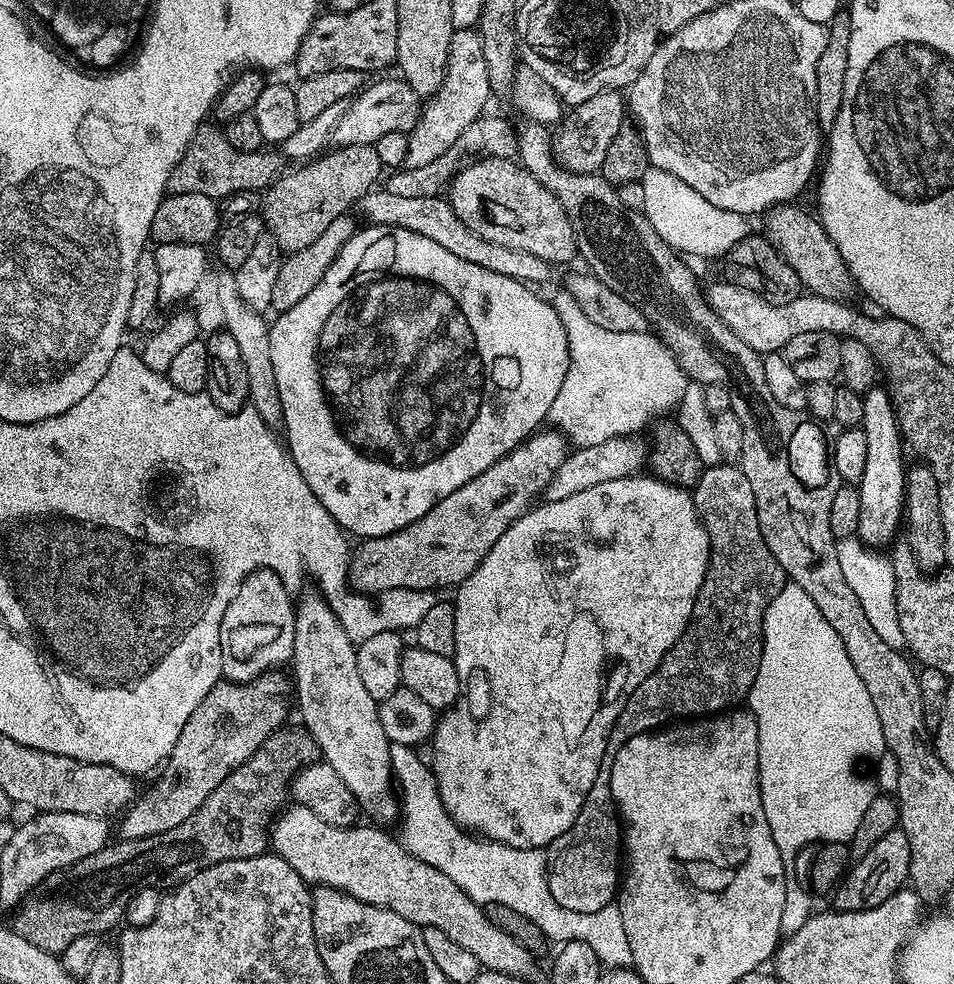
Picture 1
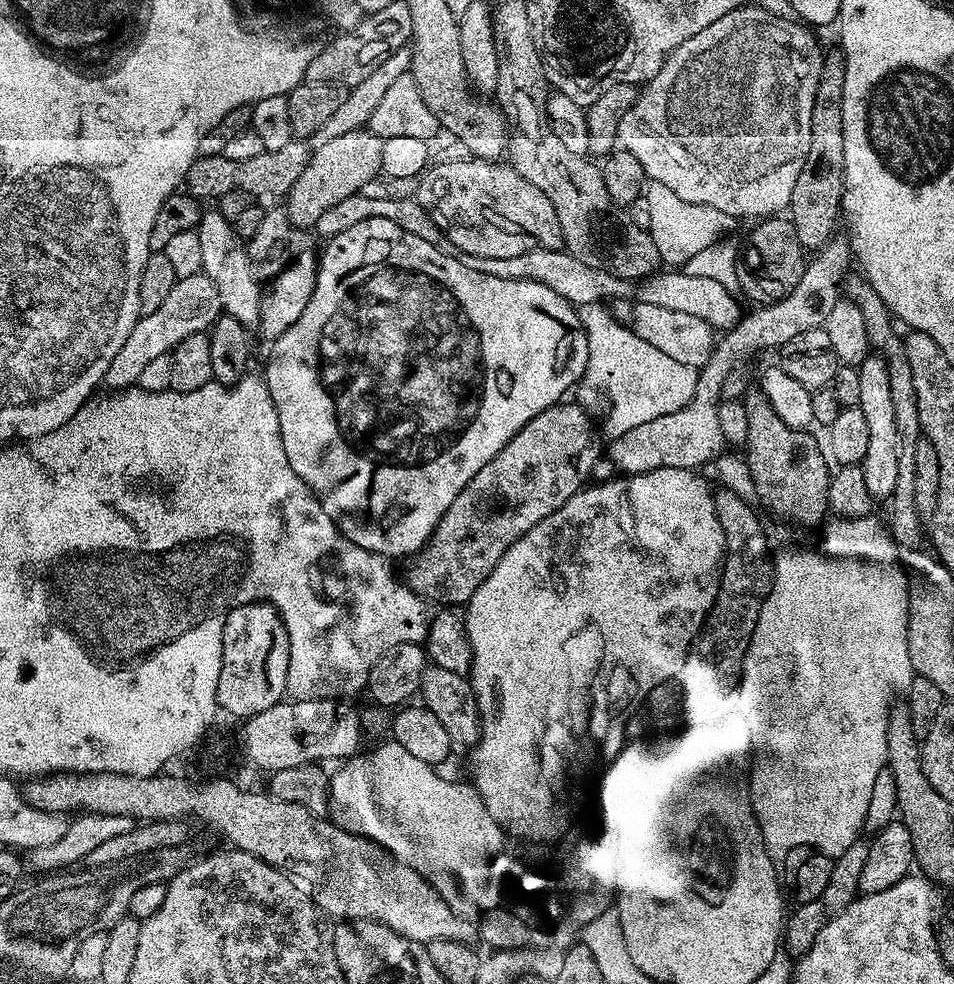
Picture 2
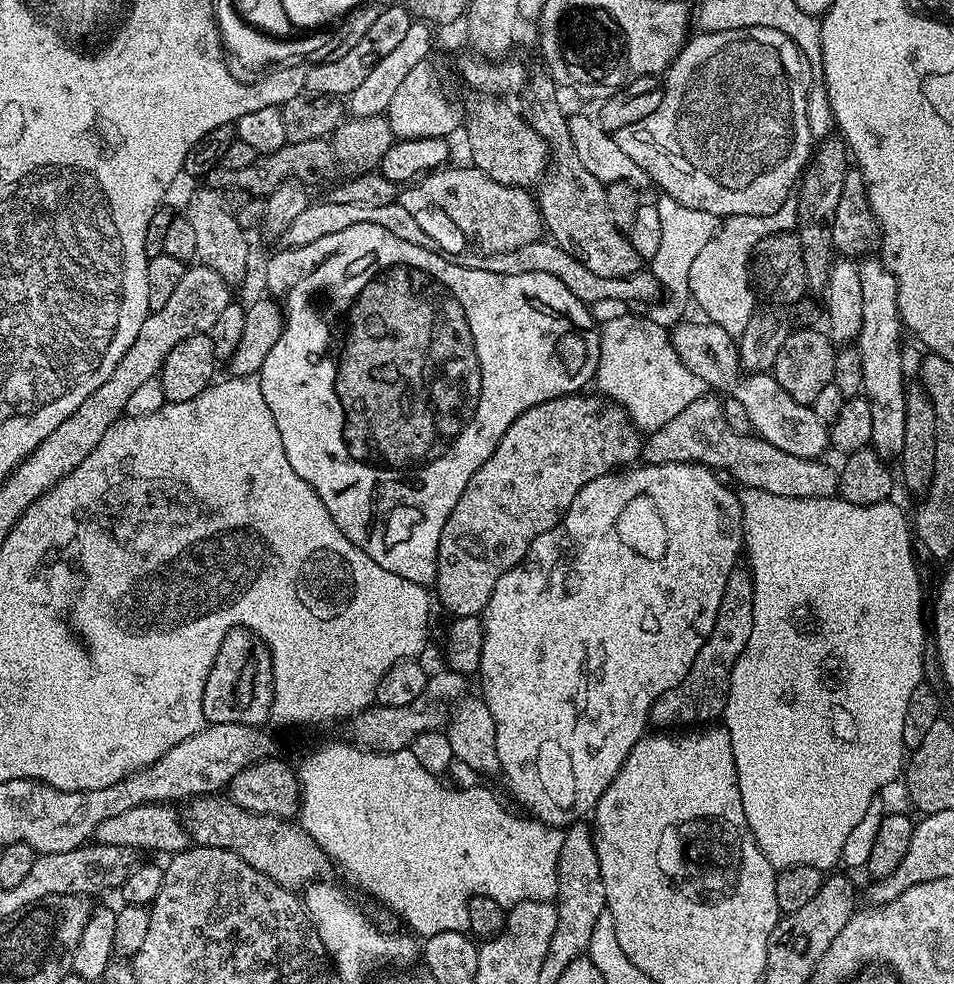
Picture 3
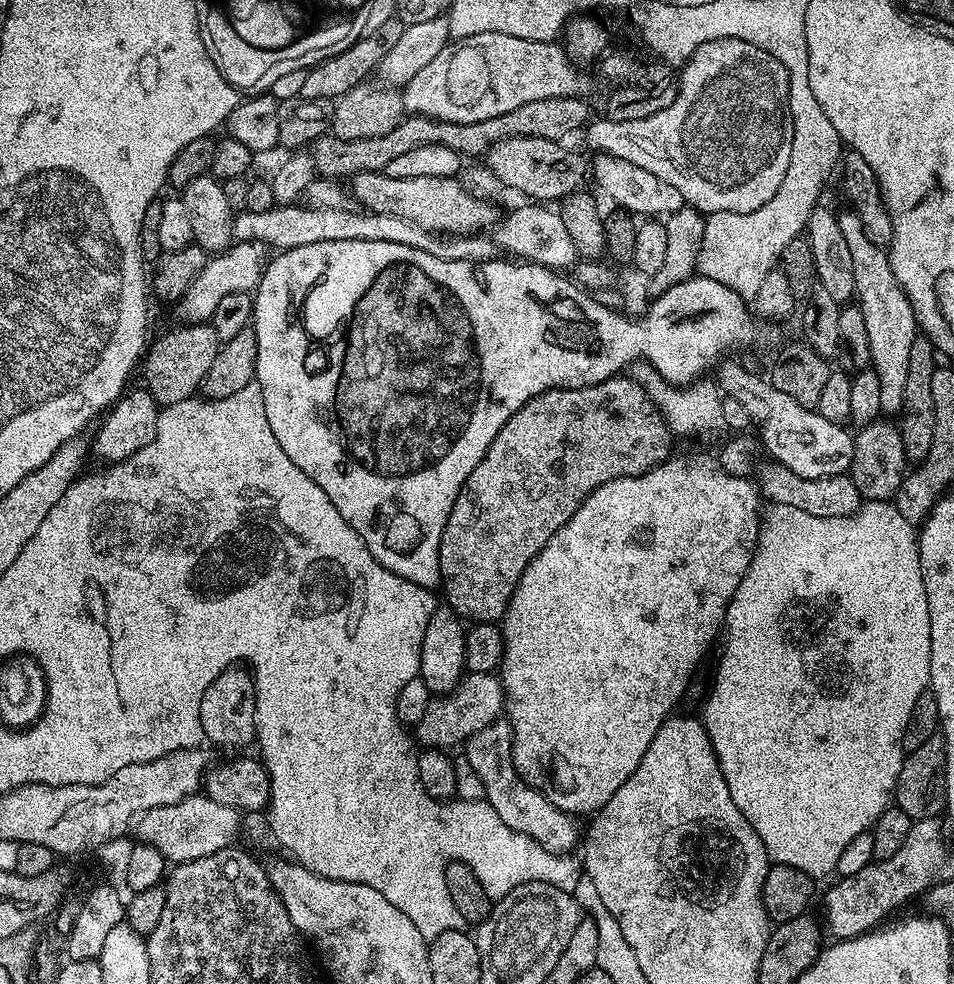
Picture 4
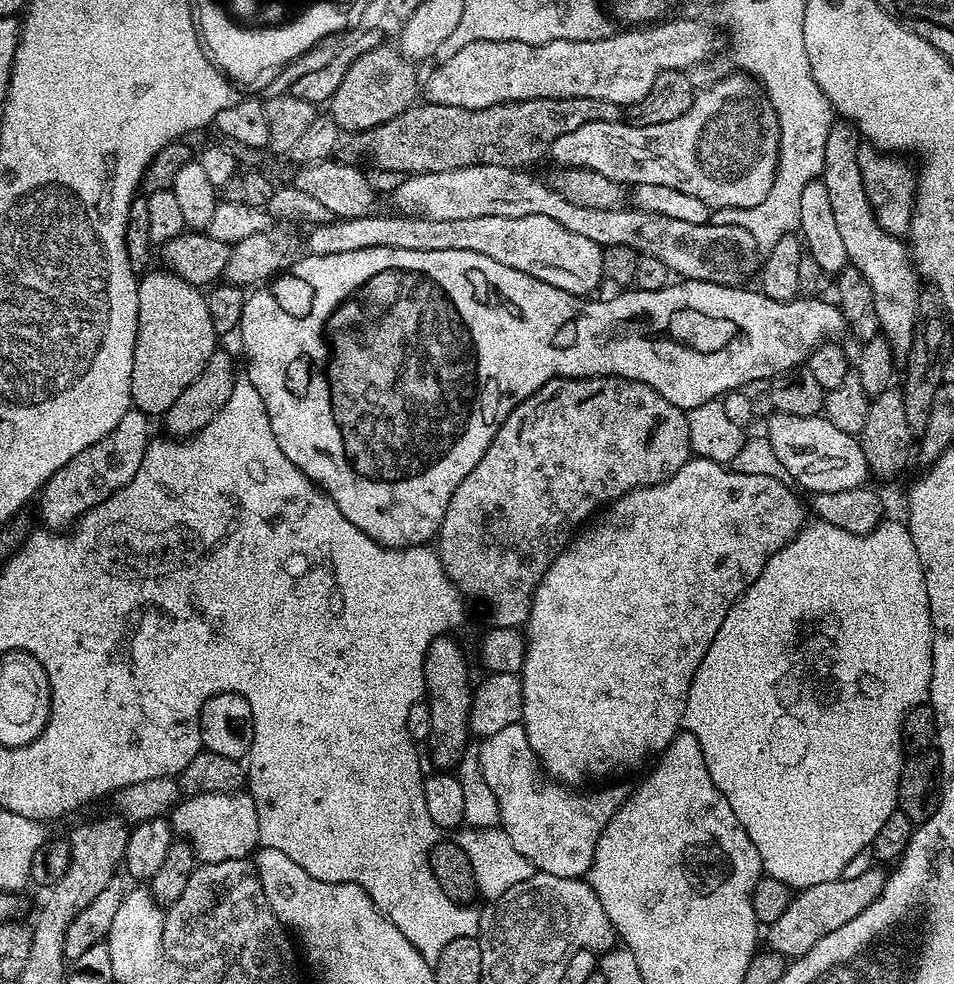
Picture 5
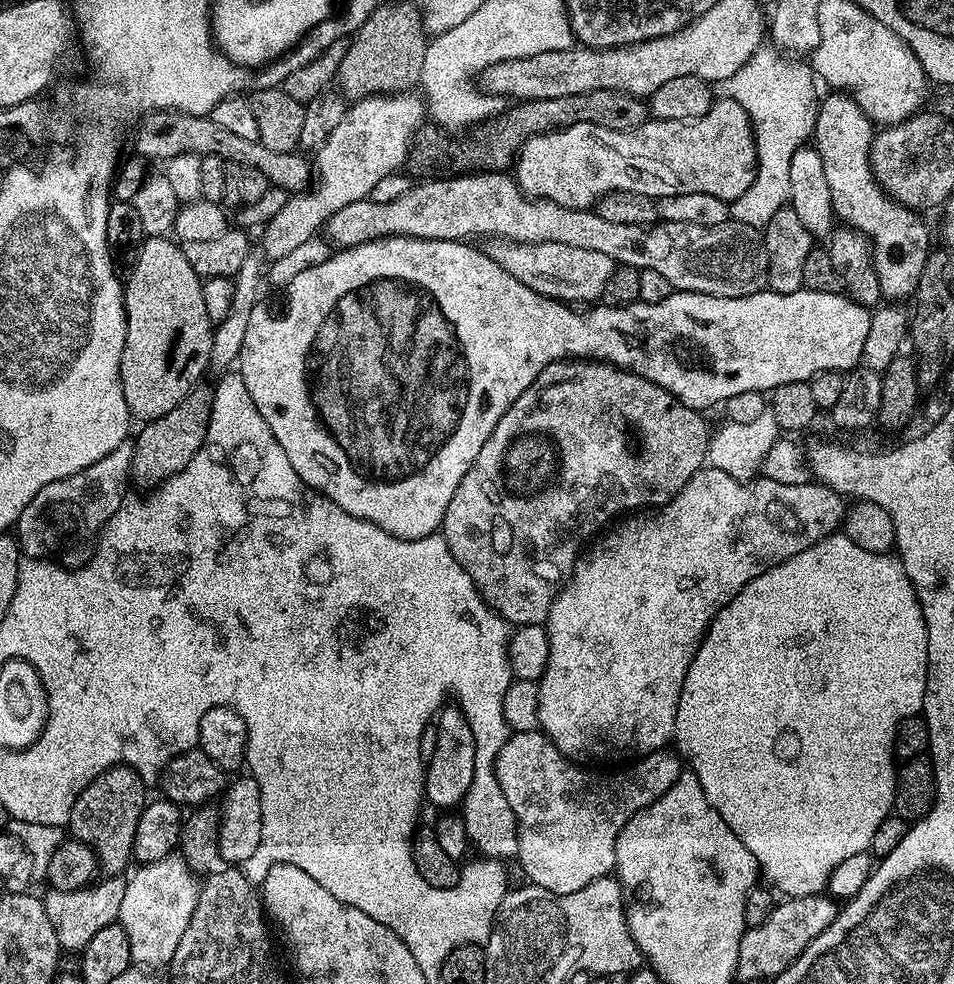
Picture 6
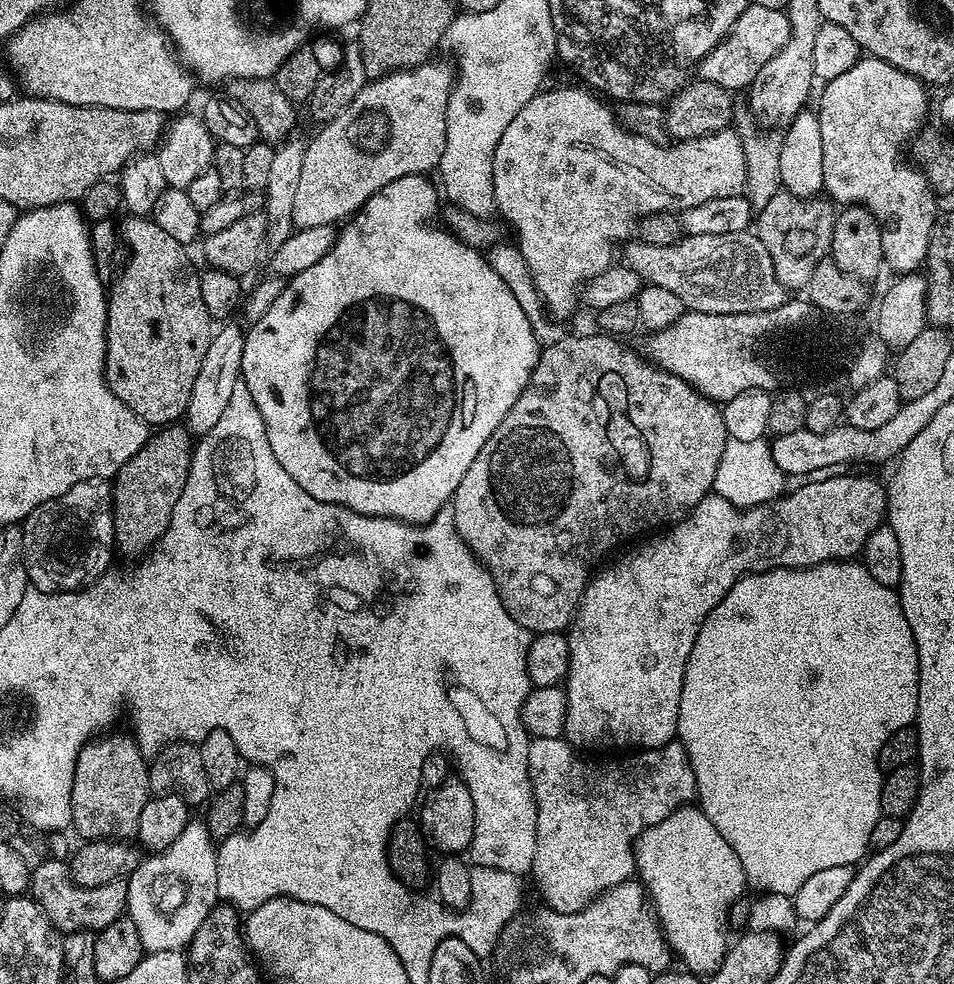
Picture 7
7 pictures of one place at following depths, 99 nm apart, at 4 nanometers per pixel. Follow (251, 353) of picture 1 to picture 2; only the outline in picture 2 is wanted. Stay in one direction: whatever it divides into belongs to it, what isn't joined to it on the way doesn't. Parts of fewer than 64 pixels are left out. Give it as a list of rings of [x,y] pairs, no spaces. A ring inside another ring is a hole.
[[[205,211],[200,217],[199,224],[196,225],[194,231],[198,234],[198,242],[202,242],[202,272],[210,278],[210,282],[214,282],[214,286],[218,290],[218,298],[223,315],[230,318],[236,318],[242,324],[244,329],[256,330],[260,326],[260,294],[262,291],[261,281],[256,279],[254,270],[250,266],[250,258],[245,241],[240,239],[240,235],[236,233],[233,221],[228,220],[220,212]]]

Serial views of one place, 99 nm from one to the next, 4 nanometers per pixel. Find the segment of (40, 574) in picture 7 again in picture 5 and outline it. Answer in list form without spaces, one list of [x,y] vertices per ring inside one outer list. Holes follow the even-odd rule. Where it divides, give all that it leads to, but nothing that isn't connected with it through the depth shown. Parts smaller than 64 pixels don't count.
[[[129,410],[126,414],[122,414],[122,422],[118,422],[118,426],[114,426],[114,430],[110,430],[110,434],[106,434],[106,438],[91,444],[89,448],[82,450],[74,458],[70,458],[70,462],[66,462],[66,466],[62,466],[62,470],[55,472],[45,482],[38,496],[40,516],[44,519],[43,527],[48,530],[67,529],[64,528],[67,524],[75,525],[80,517],[85,516],[94,506],[106,502],[106,498],[110,498],[119,488],[126,486],[126,482],[130,482],[130,478],[134,478],[134,474],[138,474],[138,466],[142,466],[142,458],[150,443],[148,424],[150,424],[150,418],[144,412]]]

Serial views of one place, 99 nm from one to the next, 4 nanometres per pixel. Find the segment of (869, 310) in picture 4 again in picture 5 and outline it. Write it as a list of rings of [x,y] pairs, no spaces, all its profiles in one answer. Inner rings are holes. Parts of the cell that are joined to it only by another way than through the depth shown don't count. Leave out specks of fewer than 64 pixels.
[[[847,122],[833,123],[830,134],[826,134],[826,162],[822,179],[842,242],[846,246],[848,263],[865,276],[874,294],[874,314],[878,314],[880,335],[892,348],[894,357],[904,358],[910,350],[910,342],[914,342],[922,280],[912,262],[909,245],[901,237],[892,236],[883,229],[863,190],[856,158],[857,147],[858,133],[855,127]]]

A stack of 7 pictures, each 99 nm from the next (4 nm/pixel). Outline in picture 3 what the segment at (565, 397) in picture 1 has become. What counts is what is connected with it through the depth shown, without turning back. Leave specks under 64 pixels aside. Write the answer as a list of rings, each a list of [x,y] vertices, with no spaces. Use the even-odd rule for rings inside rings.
[[[647,315],[616,316],[600,328],[600,357],[595,387],[615,404],[627,410],[641,433],[657,432],[670,418],[678,418],[686,406],[705,395],[706,385],[698,374],[690,374],[678,358],[667,327],[652,322]]]

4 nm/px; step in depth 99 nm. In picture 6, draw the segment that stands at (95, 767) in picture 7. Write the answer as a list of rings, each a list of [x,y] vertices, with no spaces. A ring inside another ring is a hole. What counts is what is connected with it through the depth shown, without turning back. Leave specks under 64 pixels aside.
[[[123,766],[108,768],[101,776],[94,778],[82,794],[78,794],[70,810],[67,827],[72,828],[71,835],[92,847],[99,871],[104,876],[121,875],[128,860],[133,859],[134,830],[138,830],[138,818],[146,803],[144,788],[145,781],[134,769]]]

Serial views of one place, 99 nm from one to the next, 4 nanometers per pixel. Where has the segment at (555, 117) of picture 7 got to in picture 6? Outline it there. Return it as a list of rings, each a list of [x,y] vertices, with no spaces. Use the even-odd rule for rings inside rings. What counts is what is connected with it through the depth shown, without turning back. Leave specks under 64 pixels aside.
[[[723,98],[717,99],[711,110],[702,114],[702,118],[697,120],[658,120],[652,118],[640,128],[629,132],[606,130],[606,126],[598,126],[597,124],[575,124],[569,128],[558,128],[555,132],[540,132],[529,138],[520,147],[520,154],[514,161],[514,179],[519,188],[524,191],[525,196],[538,200],[552,200],[563,208],[577,208],[579,210],[591,209],[607,192],[633,192],[634,194],[646,194],[653,198],[673,196],[674,194],[714,194],[714,198],[722,198],[731,202],[742,194],[746,194],[746,190],[750,190],[750,182],[754,182],[755,177],[756,135],[752,133],[750,118],[746,114],[746,110],[742,110],[742,106],[738,106],[738,102]]]

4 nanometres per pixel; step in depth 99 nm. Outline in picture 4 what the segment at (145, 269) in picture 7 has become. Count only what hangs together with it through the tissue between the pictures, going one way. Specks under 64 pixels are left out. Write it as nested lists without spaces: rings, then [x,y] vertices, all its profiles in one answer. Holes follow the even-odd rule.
[[[185,323],[183,327],[158,337],[156,341],[153,339],[142,360],[143,387],[160,406],[193,399],[201,391],[206,370],[210,370],[214,354],[218,354],[222,343],[211,323]]]

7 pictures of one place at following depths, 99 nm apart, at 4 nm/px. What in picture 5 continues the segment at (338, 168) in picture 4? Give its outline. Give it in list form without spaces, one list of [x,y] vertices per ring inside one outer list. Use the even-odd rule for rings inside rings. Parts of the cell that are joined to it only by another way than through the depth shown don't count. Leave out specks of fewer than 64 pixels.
[[[534,98],[533,100],[511,100],[505,104],[495,104],[482,110],[466,110],[458,106],[442,106],[441,104],[429,104],[427,102],[417,102],[412,107],[407,108],[402,114],[390,118],[390,122],[378,125],[377,128],[369,128],[366,132],[361,132],[355,137],[352,148],[356,152],[365,152],[372,159],[372,164],[376,168],[381,168],[384,172],[404,172],[400,174],[415,174],[417,172],[441,172],[442,170],[458,170],[466,166],[506,166],[517,170],[527,169],[528,164],[532,164],[540,155],[547,153],[562,134],[570,134],[570,130],[578,130],[578,126],[586,126],[586,122],[617,122],[621,119],[621,105],[614,102],[606,102],[598,98]]]

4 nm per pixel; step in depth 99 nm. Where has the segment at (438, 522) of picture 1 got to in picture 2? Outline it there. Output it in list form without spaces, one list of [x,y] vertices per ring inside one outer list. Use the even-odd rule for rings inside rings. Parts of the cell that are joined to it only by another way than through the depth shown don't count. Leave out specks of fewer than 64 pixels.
[[[568,403],[555,404],[530,418],[530,422],[526,422],[526,426],[522,426],[522,430],[518,430],[518,434],[514,434],[514,438],[510,438],[510,442],[506,442],[506,446],[502,446],[502,450],[494,454],[494,458],[490,458],[490,462],[486,462],[486,466],[482,466],[482,470],[478,470],[470,482],[466,482],[462,494],[450,502],[449,509],[439,520],[431,538],[409,561],[410,566],[404,573],[408,588],[421,599],[438,602],[442,606],[467,605],[474,590],[478,590],[478,586],[486,582],[490,570],[498,566],[498,558],[502,558],[502,554],[506,554],[506,550],[510,550],[510,546],[514,546],[522,534],[538,526],[542,518],[554,514],[554,510],[558,510],[574,493],[585,487],[587,480],[584,479],[595,473],[596,462],[601,459],[602,436],[592,417],[579,403]]]

